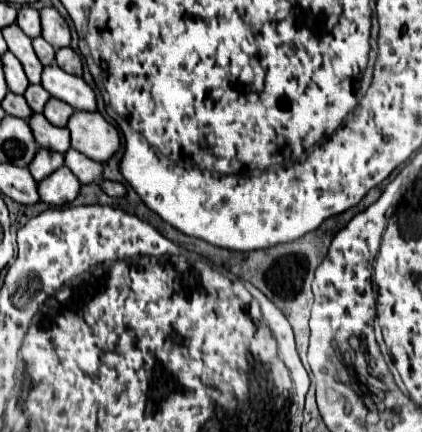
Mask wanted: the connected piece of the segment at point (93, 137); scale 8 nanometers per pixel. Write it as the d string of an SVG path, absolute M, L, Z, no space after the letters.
M74 110L66 128L70 130L70 146L96 162L108 160L120 148L118 130L98 112Z

